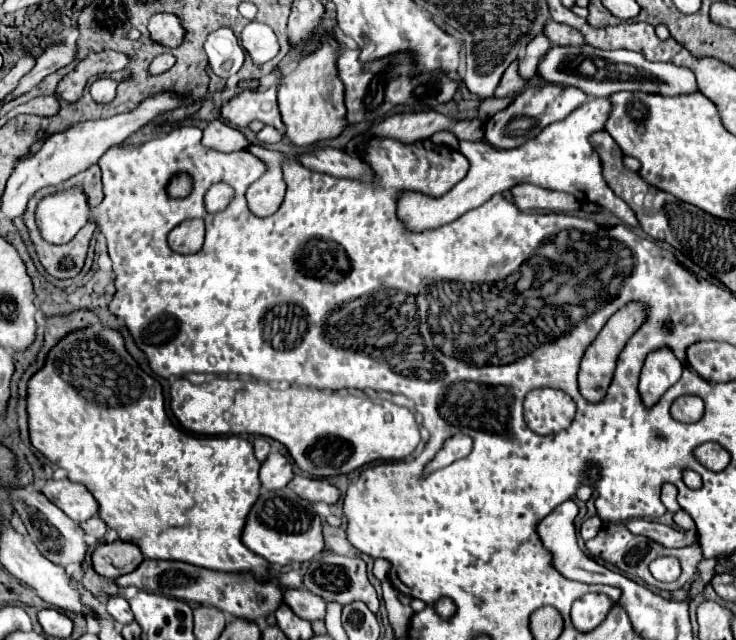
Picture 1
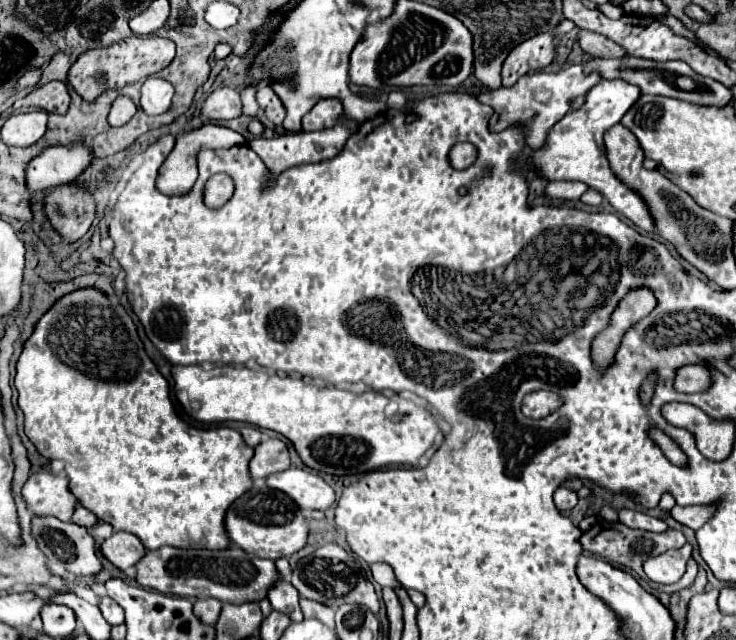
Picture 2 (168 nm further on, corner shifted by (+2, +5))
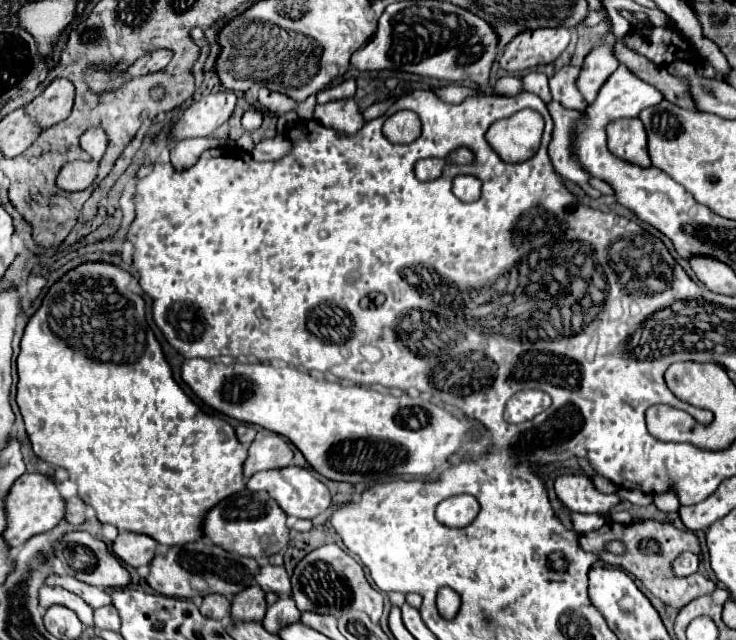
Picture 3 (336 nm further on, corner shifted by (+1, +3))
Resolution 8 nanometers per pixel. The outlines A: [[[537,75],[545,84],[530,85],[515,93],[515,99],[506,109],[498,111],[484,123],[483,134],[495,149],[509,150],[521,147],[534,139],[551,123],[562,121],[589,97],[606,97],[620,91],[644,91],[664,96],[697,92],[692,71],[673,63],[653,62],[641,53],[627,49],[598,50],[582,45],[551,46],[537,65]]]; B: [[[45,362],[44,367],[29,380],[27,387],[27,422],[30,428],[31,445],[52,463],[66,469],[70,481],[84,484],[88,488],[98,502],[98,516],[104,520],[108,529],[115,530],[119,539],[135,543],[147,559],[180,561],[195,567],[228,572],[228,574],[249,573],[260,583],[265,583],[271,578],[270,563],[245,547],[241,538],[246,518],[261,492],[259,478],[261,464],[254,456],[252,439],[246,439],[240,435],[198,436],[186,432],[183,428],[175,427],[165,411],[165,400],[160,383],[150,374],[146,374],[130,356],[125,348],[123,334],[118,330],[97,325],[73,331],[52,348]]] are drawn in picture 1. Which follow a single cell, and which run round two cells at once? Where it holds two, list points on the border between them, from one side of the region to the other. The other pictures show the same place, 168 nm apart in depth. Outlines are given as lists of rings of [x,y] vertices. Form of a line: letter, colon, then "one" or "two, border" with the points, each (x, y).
A: two, border (545, 84), (573, 86), (589, 96)
B: one

